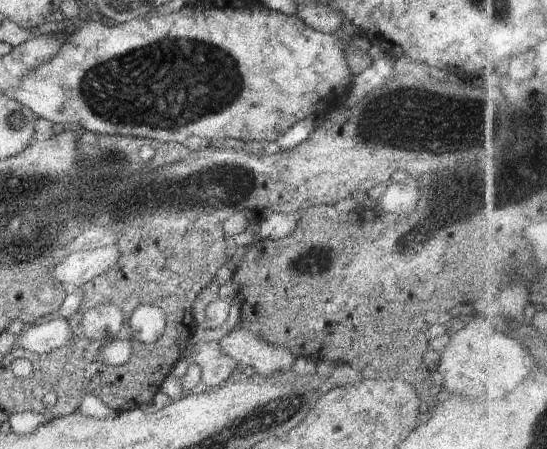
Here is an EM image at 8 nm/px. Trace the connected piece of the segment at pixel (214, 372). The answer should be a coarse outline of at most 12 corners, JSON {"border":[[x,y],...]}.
{"border":[[216,341],[194,344],[200,387],[219,389],[234,378],[236,361]]}

